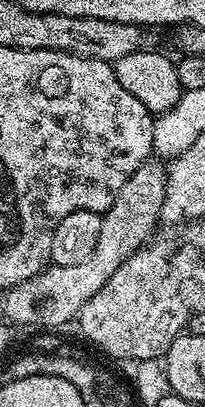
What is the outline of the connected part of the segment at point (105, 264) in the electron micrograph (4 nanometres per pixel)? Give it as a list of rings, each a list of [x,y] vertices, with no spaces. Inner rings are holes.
[[[149,161],[142,164],[132,176],[118,189],[118,197],[114,197],[114,205],[110,205],[108,211],[100,215],[100,228],[98,229],[98,241],[94,249],[86,257],[86,261],[78,261],[78,265],[66,265],[57,267],[49,265],[43,271],[39,271],[34,277],[22,281],[16,287],[16,325],[23,327],[60,327],[79,316],[82,305],[114,277],[114,273],[129,259],[132,254],[149,242],[148,239],[155,233],[160,223],[160,210],[162,209],[162,197],[166,193],[166,177],[168,172],[163,162]]]

